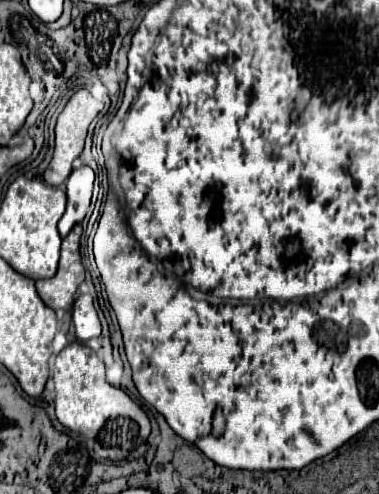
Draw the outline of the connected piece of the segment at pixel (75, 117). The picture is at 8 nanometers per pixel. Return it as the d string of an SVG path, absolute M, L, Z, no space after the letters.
M82 88L82 90L78 90L68 100L68 104L64 106L64 110L60 112L58 122L56 122L56 148L54 148L54 158L52 158L50 166L48 166L48 170L44 172L44 180L50 186L62 186L66 182L66 178L70 176L72 162L80 156L80 152L84 148L84 140L86 140L86 134L88 134L88 126L100 114L100 110L102 110L102 102L94 100L92 94Z

